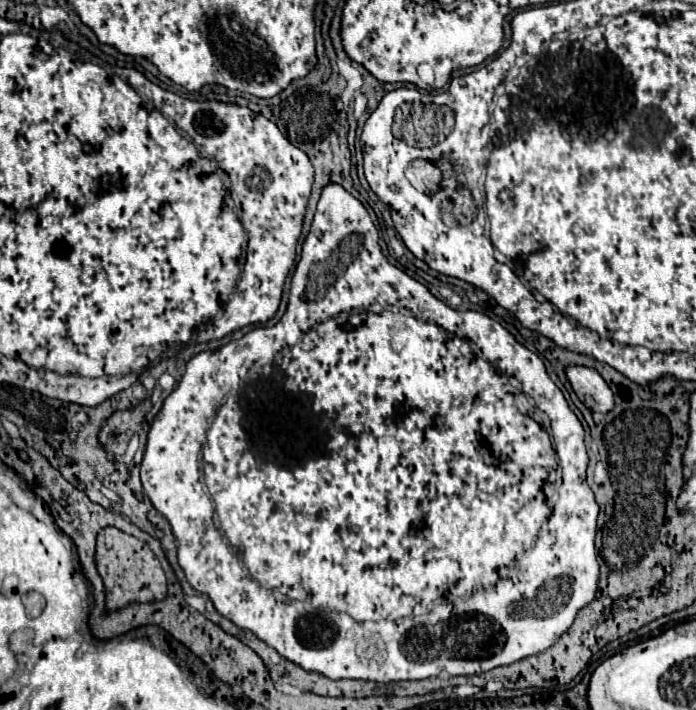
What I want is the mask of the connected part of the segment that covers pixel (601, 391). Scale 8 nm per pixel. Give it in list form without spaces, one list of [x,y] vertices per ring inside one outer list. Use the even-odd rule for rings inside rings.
[[[569,365],[565,369],[565,375],[575,395],[581,399],[581,403],[585,403],[585,407],[589,407],[591,411],[599,411],[599,413],[611,411],[613,393],[595,369],[581,367],[581,365]]]

